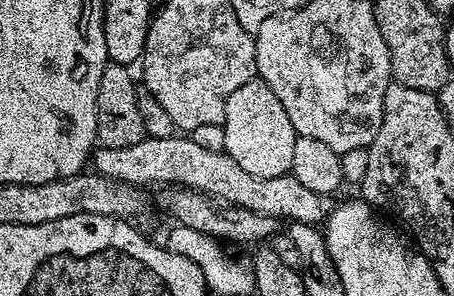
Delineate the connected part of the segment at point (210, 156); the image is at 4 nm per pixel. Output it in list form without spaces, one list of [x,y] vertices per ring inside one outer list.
[[[177,133],[162,139],[147,137],[123,149],[98,146],[91,156],[91,167],[98,175],[106,175],[108,179],[118,179],[124,183],[190,187],[222,204],[251,209],[255,213],[271,215],[282,221],[321,225],[329,218],[335,206],[333,195],[320,195],[312,189],[306,189],[292,173],[279,177],[255,177],[244,171],[224,150],[211,152],[195,145],[191,138]]]

